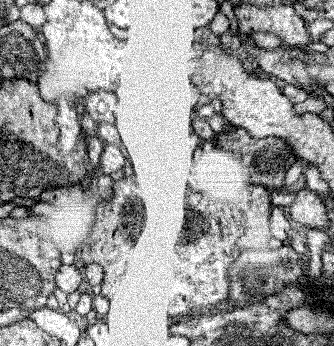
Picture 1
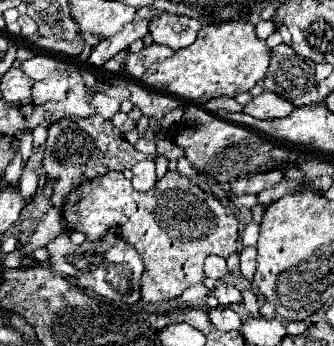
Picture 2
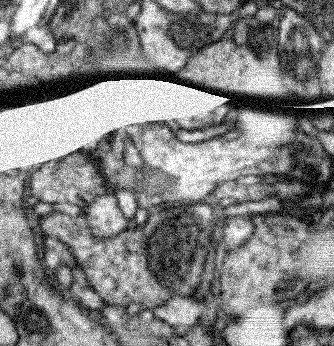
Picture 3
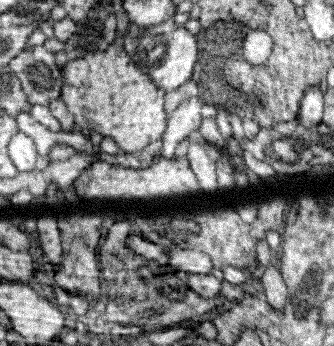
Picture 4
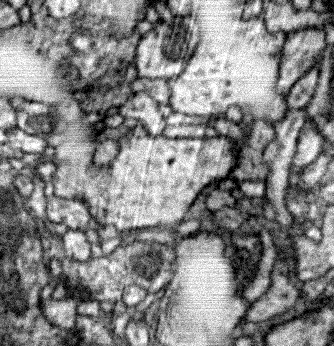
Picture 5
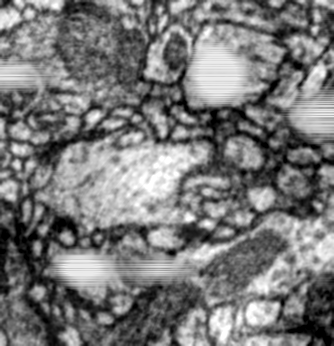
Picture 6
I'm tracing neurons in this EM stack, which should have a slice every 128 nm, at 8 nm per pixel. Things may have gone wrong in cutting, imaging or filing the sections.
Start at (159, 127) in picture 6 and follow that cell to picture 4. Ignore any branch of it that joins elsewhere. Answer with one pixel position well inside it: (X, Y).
(185, 118)

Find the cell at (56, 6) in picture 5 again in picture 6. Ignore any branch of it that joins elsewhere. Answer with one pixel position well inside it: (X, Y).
(55, 1)

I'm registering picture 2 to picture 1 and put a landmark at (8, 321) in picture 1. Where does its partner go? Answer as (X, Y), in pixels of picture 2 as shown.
(320, 337)

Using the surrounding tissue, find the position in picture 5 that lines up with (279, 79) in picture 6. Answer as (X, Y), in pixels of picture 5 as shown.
(278, 73)

